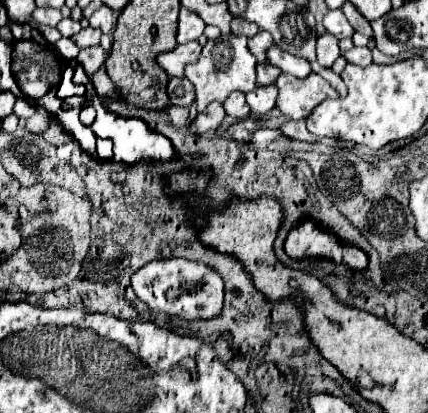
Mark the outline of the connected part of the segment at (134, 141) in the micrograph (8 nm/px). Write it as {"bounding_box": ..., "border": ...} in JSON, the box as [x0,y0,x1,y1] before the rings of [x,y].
{"bounding_box":[71,94,175,164],"border":[[[93,94],[91,104],[93,104],[95,110],[97,110],[95,122],[93,122],[91,126],[83,126],[81,122],[79,122],[77,126],[75,126],[75,122],[71,124],[71,134],[73,134],[73,138],[79,140],[81,148],[83,148],[85,152],[89,152],[91,156],[93,156],[93,150],[95,150],[97,138],[109,138],[109,140],[113,140],[113,160],[115,160],[115,162],[133,164],[133,162],[147,160],[147,158],[167,160],[167,158],[173,158],[173,156],[175,156],[175,152],[173,152],[173,148],[171,148],[171,142],[169,142],[165,136],[161,136],[161,134],[149,130],[143,120],[139,120],[139,118],[121,118],[121,116],[109,112],[109,110],[101,104],[101,98],[99,98],[97,94]]]}

